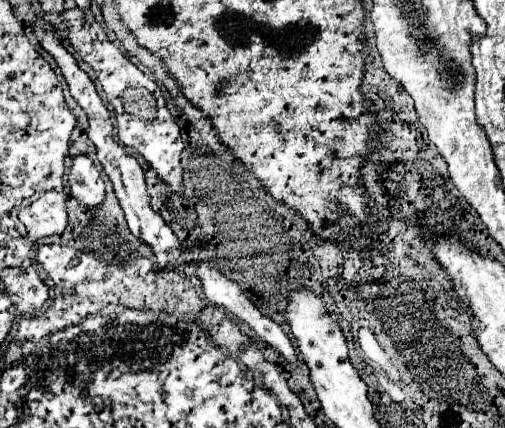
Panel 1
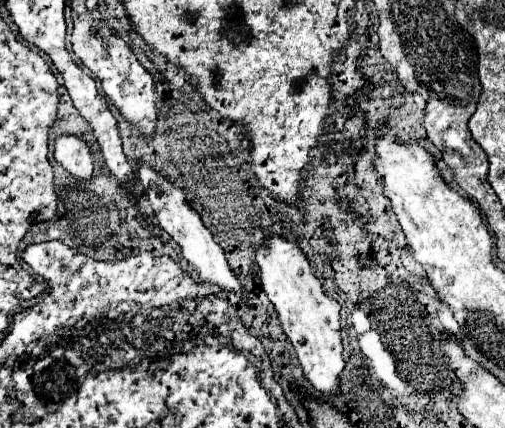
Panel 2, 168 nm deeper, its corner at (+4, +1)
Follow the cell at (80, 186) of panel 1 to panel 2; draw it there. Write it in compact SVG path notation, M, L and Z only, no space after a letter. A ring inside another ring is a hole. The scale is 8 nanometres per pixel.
M62 134L56 138L56 152L54 152L56 162L66 168L76 180L90 180L92 178L92 156L84 140L76 136Z

